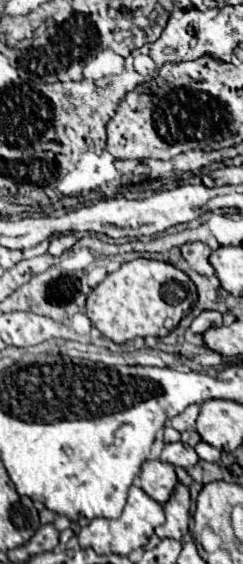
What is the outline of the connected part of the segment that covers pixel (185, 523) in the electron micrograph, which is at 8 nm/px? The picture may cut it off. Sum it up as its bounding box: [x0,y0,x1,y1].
[157,485,189,539]

